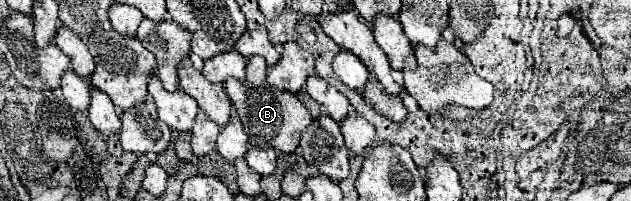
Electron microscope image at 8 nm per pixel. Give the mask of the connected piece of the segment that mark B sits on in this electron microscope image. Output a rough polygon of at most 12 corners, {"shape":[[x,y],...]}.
{"shape":[[264,57],[224,83],[254,147],[292,153],[312,117]]}

